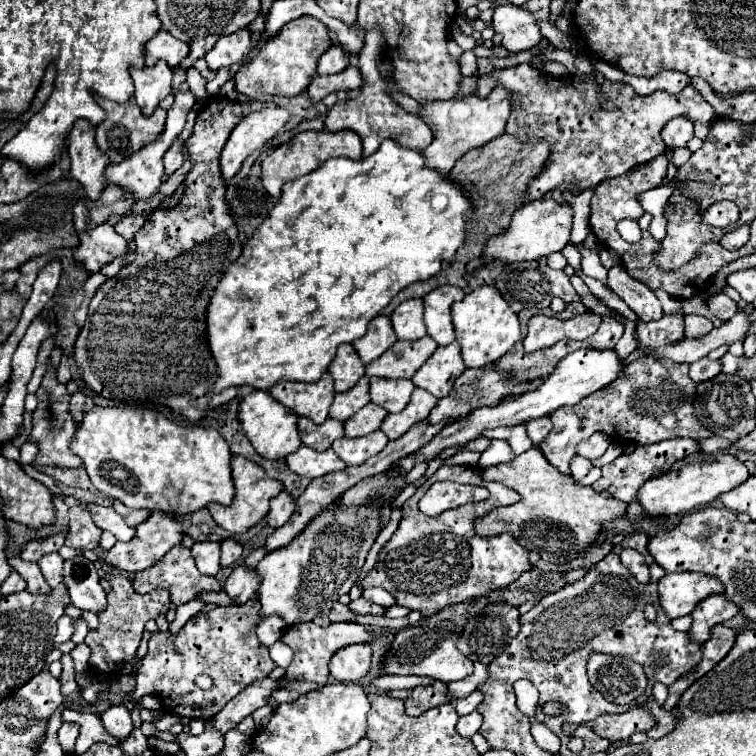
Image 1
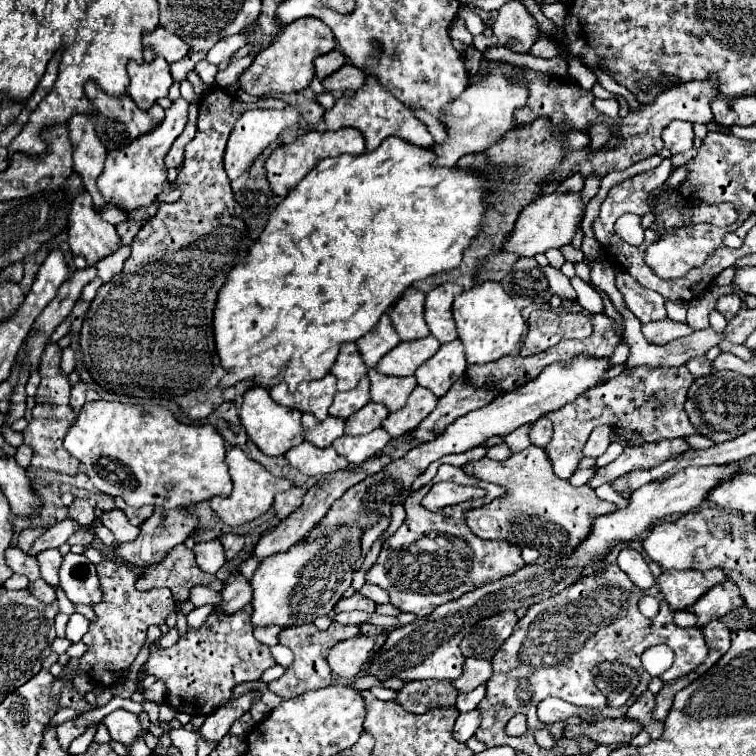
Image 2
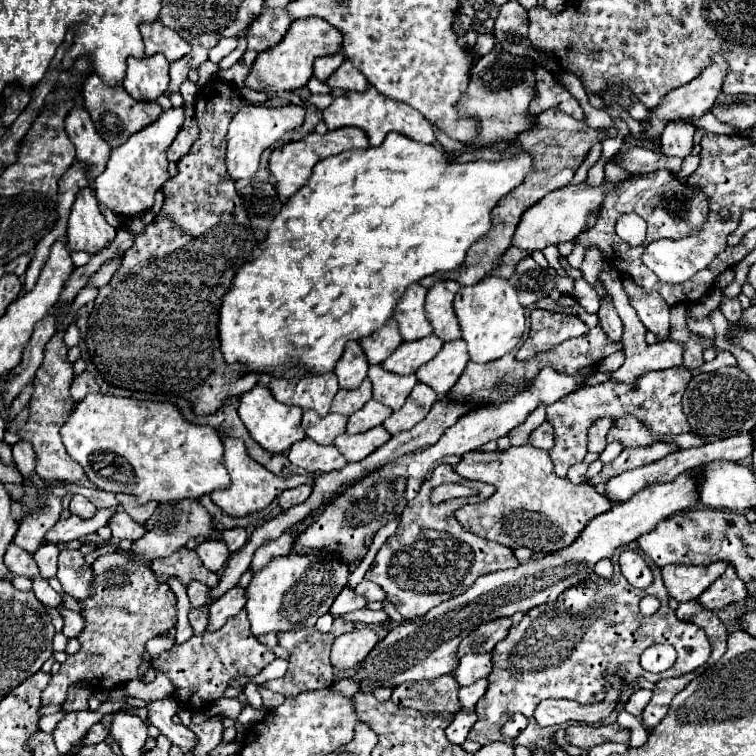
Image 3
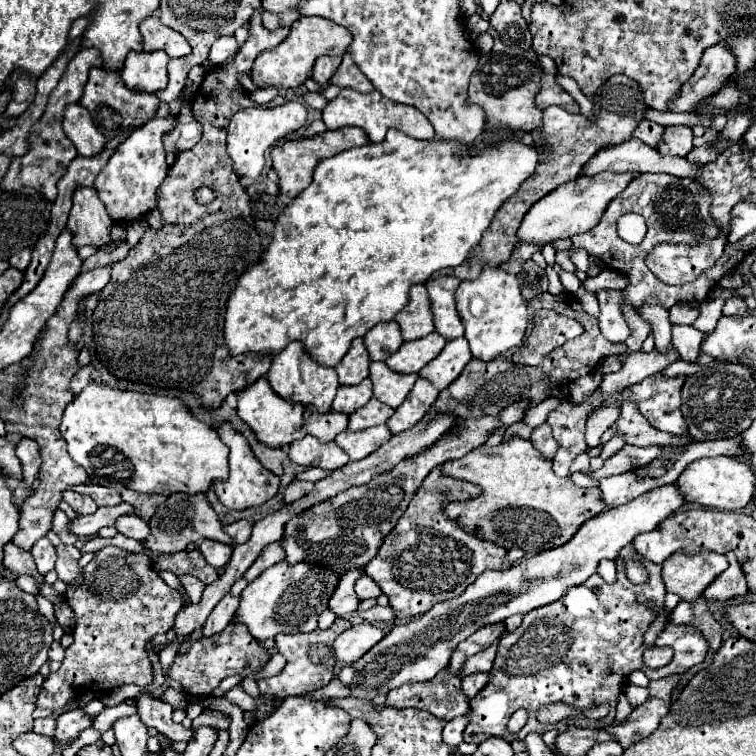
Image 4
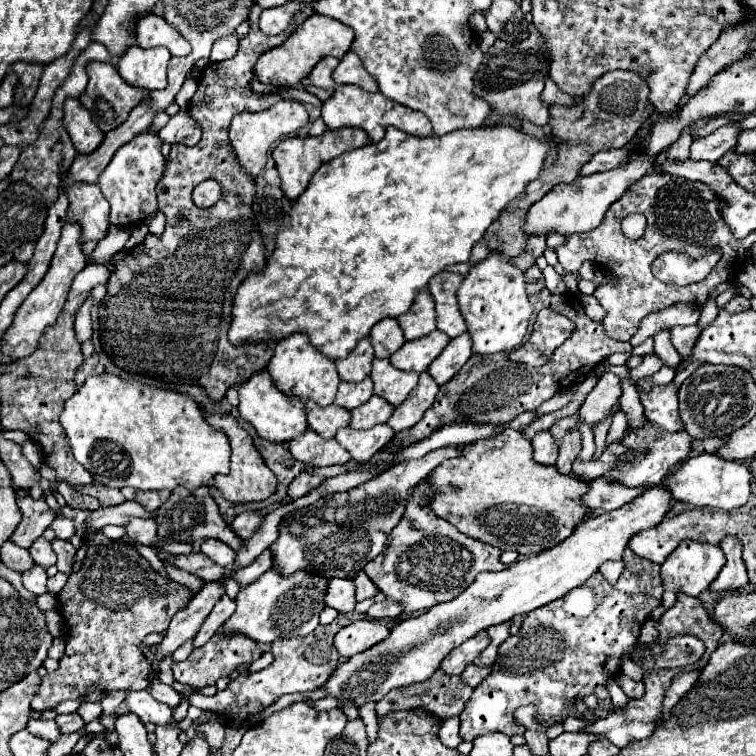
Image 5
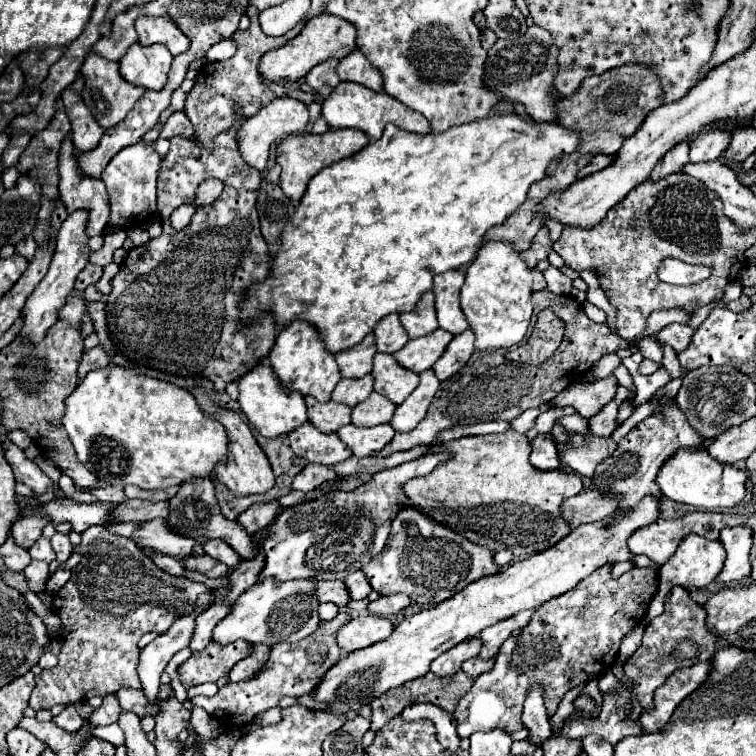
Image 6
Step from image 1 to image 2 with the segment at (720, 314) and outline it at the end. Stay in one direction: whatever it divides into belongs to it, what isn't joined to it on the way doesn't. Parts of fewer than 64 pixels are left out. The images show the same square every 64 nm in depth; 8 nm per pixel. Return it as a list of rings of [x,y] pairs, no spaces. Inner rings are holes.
[[[724,294],[724,296],[718,300],[716,310],[718,310],[724,318],[734,318],[734,316],[738,314],[738,310],[740,310],[740,304],[742,304],[740,296],[736,296],[736,294]]]

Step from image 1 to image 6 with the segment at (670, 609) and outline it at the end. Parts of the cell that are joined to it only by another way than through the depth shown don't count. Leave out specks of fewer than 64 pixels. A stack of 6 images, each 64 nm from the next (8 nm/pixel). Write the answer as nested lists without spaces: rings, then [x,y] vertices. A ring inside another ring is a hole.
[[[696,534],[686,536],[686,538],[680,542],[676,554],[674,554],[666,564],[660,566],[658,591],[654,595],[647,613],[640,623],[642,622],[643,625],[646,625],[650,620],[653,620],[656,616],[664,612],[663,599],[670,592],[672,586],[684,586],[684,588],[692,590],[692,588],[702,588],[702,586],[710,584],[710,582],[720,574],[724,560],[726,560],[724,544],[720,544],[718,540],[706,540],[704,536],[696,536]]]

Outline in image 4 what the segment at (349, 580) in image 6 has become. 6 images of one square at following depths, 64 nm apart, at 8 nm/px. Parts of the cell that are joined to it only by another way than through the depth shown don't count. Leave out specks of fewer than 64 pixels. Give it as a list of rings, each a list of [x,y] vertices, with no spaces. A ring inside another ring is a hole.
[[[362,574],[356,582],[356,594],[360,600],[366,600],[366,598],[378,598],[380,596],[380,588],[378,584],[374,584],[366,574]]]

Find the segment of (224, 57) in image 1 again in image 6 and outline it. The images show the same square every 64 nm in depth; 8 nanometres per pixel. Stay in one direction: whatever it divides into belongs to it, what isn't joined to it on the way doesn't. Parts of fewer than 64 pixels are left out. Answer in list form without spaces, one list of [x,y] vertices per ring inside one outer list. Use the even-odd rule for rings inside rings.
[[[222,40],[220,44],[214,44],[214,46],[206,52],[206,58],[208,58],[210,62],[228,60],[234,52],[236,52],[236,44],[234,44],[232,40]]]

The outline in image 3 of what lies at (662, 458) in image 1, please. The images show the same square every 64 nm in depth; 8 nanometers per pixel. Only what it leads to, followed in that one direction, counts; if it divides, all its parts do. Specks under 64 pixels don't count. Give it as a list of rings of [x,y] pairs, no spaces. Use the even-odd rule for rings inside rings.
[[[662,442],[646,446],[646,448],[624,448],[620,452],[620,456],[616,456],[610,464],[606,464],[602,468],[602,472],[596,476],[596,484],[608,482],[610,478],[614,478],[622,472],[628,472],[632,468],[640,468],[650,462],[656,462],[674,450],[678,450],[674,444],[662,444]]]

